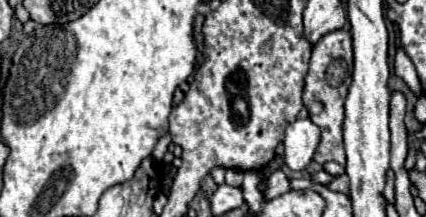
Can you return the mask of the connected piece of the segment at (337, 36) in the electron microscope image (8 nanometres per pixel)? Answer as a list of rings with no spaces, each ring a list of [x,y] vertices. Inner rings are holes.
[[[334,30],[322,36],[320,42],[314,46],[310,58],[310,70],[302,94],[304,106],[310,112],[310,120],[322,130],[322,140],[314,154],[314,160],[318,164],[330,160],[342,166],[346,164],[344,146],[342,146],[342,120],[344,120],[344,98],[350,86],[350,78],[352,78],[352,36],[348,30]]]

